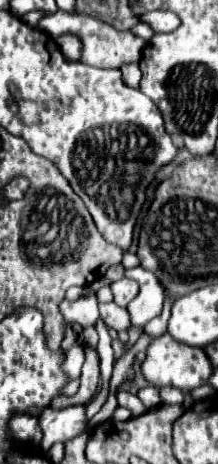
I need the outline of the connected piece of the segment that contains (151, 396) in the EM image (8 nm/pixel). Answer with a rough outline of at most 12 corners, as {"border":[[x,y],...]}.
{"border":[[142,388],[138,392],[146,408],[160,404],[158,388]]}

